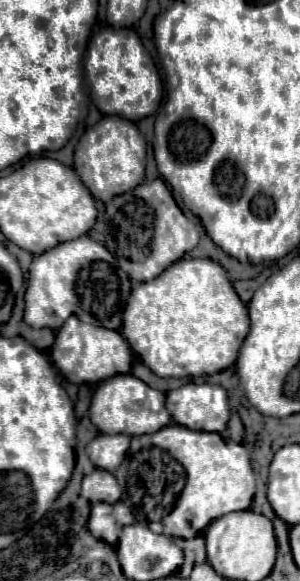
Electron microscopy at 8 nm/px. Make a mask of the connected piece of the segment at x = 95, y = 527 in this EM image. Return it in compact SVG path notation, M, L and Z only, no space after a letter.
M96 503L92 507L90 519L88 519L88 529L96 539L102 539L110 545L114 545L118 541L120 535L120 525L114 519L114 509L108 503Z

